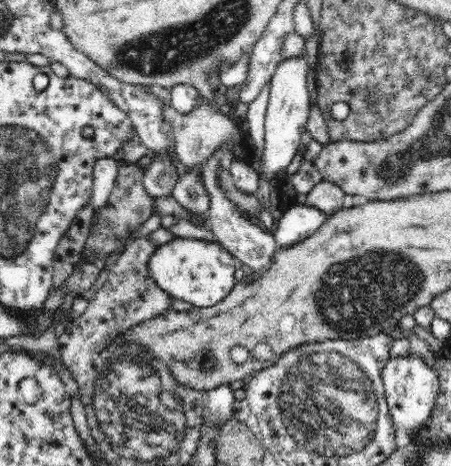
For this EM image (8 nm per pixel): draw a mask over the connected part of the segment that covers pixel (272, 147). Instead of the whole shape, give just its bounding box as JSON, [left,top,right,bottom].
[252,56,310,179]

